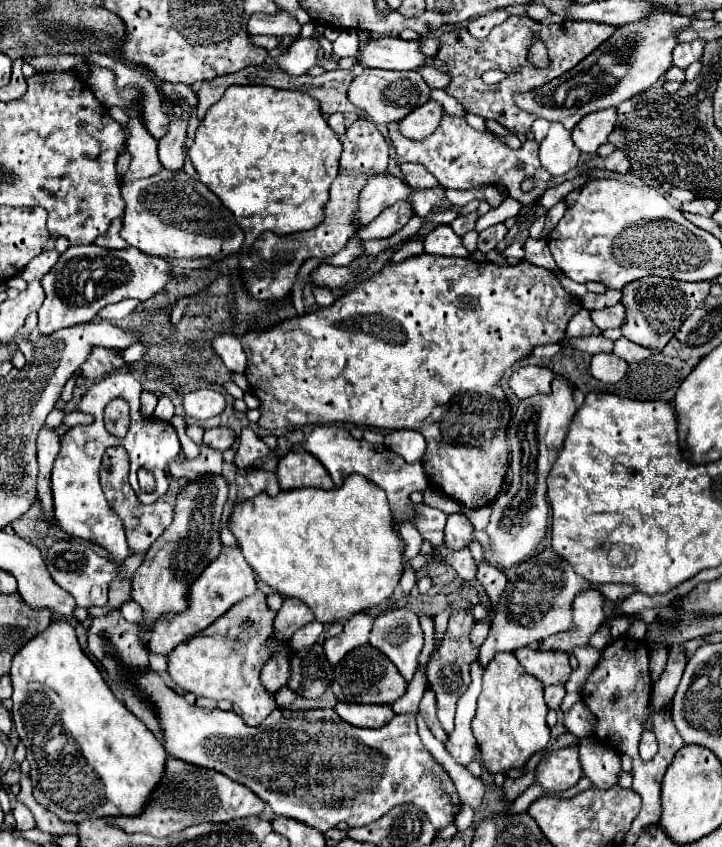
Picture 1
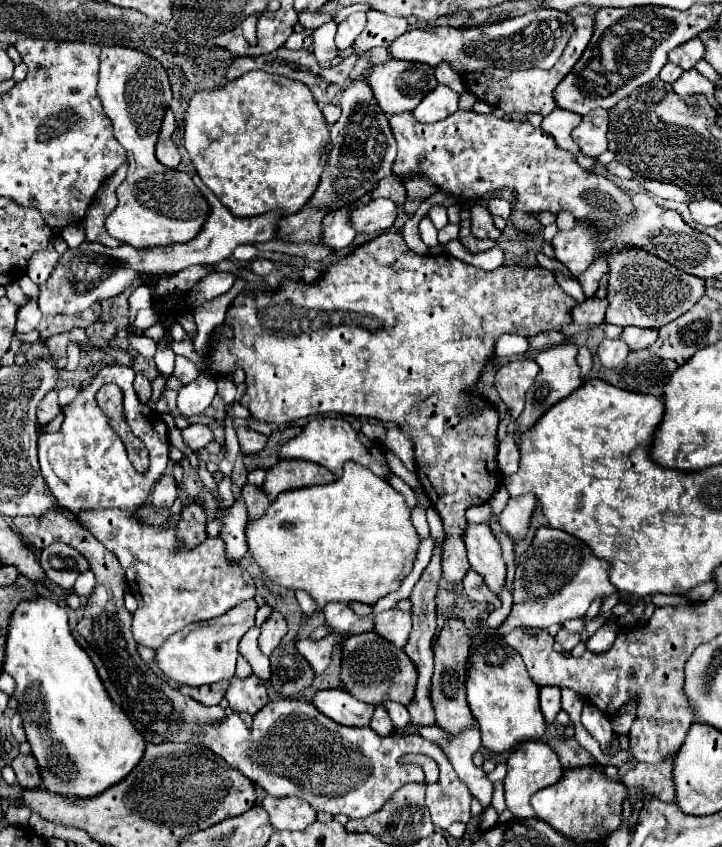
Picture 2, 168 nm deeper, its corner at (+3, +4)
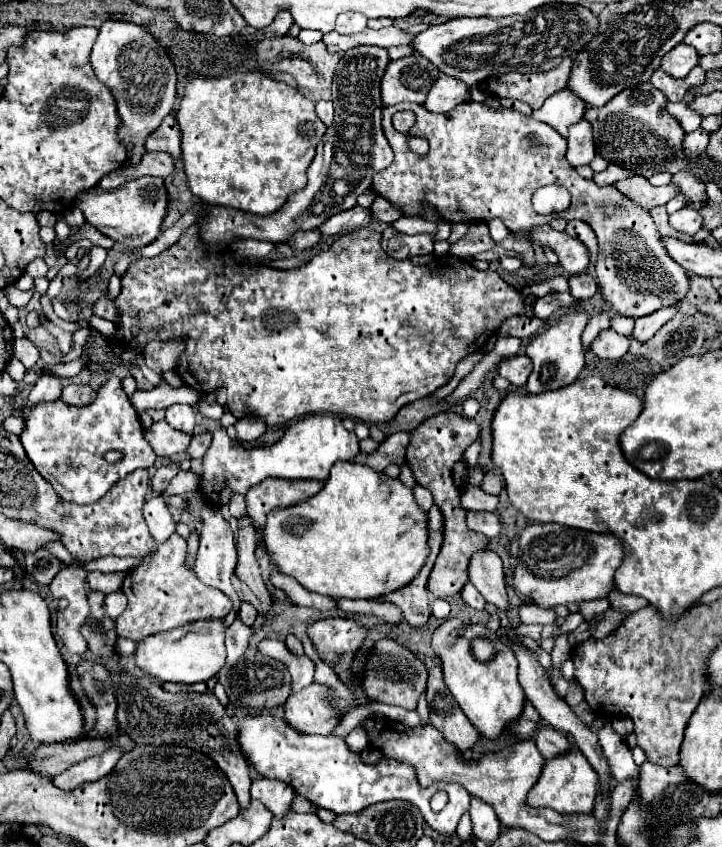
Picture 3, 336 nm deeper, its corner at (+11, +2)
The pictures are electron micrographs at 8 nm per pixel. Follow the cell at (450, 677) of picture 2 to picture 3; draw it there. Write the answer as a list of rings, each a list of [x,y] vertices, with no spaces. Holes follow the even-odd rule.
[[[433,667],[429,671],[427,705],[431,725],[437,727],[449,743],[453,743],[459,751],[473,747],[473,743],[479,739],[479,733],[469,723],[461,707],[457,707],[457,701],[453,699],[451,691],[445,687],[441,667]]]

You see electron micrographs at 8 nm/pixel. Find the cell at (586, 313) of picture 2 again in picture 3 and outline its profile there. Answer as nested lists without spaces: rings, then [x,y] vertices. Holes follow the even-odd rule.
[[[549,293],[545,297],[535,299],[533,303],[533,315],[539,319],[547,319],[553,315],[553,311],[561,309],[561,307],[569,307],[575,305],[575,297],[571,297],[569,293]]]

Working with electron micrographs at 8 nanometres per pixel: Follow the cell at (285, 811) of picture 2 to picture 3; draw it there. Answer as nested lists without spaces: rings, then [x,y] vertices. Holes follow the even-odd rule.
[[[257,777],[251,785],[251,797],[265,803],[275,817],[283,817],[289,811],[293,795],[293,787],[281,783],[279,779]]]

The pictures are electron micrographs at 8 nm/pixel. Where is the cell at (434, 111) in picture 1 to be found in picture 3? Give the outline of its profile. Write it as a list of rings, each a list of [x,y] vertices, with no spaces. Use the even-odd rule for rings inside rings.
[[[441,75],[435,85],[431,87],[427,101],[423,103],[427,111],[433,113],[447,113],[449,109],[463,103],[469,95],[469,87],[459,79],[451,79],[449,75]]]

